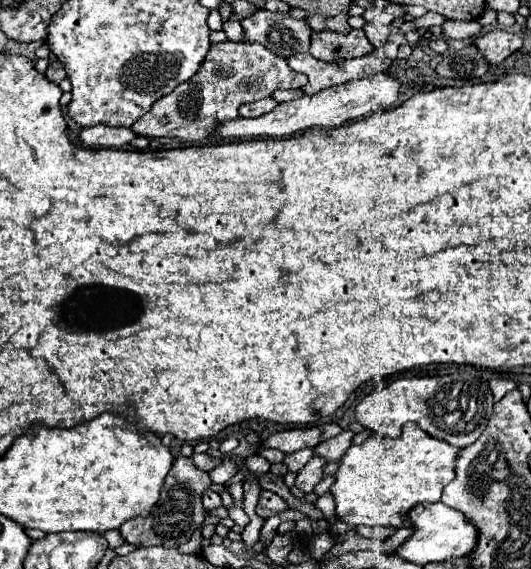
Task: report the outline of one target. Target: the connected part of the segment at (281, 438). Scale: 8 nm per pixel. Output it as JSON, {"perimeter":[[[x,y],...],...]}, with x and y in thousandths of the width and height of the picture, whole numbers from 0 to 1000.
{"perimeter":[[[621,742],[614,749],[576,749],[576,752],[546,752],[546,756],[527,756],[516,759],[505,773],[493,777],[501,787],[520,787],[531,791],[535,798],[561,794],[569,787],[591,787],[603,777],[640,763],[644,752],[633,742]]]}

